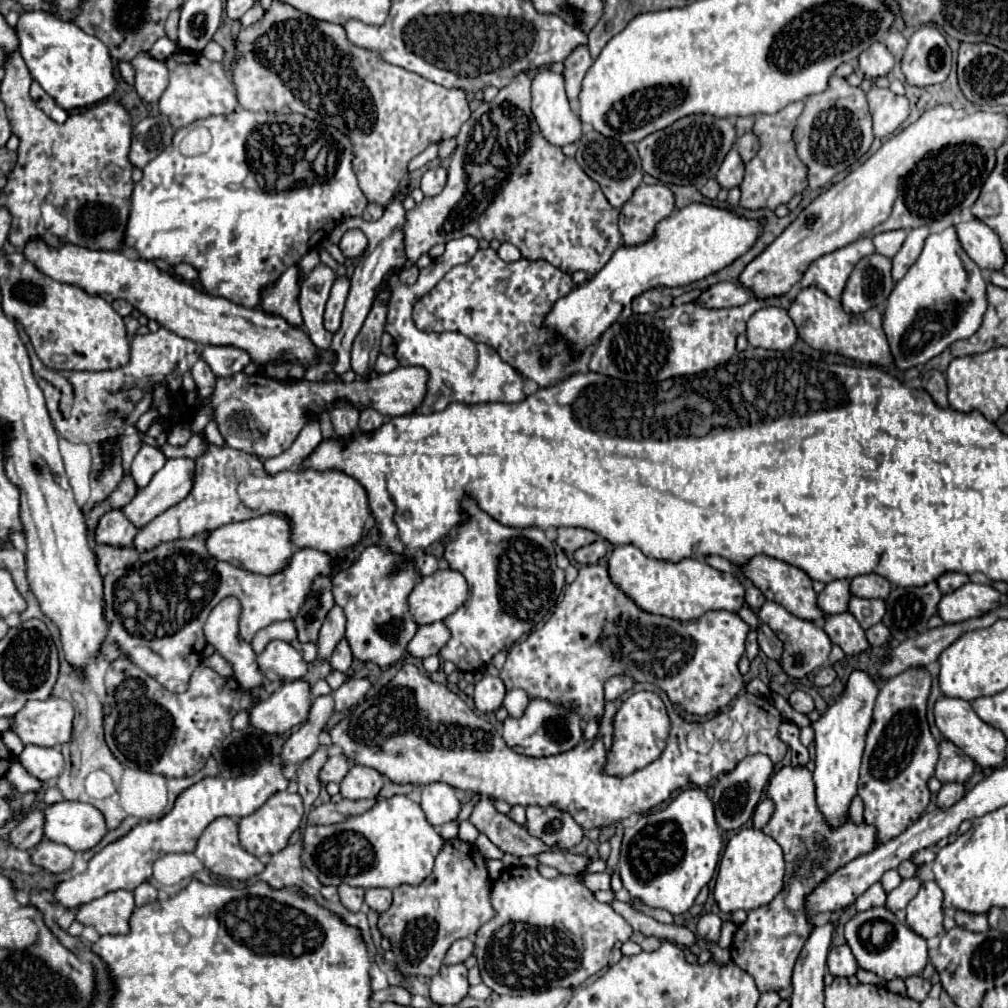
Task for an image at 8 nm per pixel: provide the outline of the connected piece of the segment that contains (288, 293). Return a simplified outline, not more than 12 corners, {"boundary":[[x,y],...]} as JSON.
{"boundary":[[288,267],[260,293],[266,313],[304,325],[298,309],[298,267]]}

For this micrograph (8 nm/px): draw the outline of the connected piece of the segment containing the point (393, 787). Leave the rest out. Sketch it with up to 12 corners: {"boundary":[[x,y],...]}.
{"boundary":[[392,781],[384,783],[380,797],[392,797],[396,793],[412,791],[412,785],[396,785]]}

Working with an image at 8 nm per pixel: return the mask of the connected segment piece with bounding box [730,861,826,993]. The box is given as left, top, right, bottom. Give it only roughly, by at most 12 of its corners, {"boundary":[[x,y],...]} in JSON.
{"boundary":[[802,861],[730,947],[760,993],[790,987],[808,939],[804,897],[826,877]]}

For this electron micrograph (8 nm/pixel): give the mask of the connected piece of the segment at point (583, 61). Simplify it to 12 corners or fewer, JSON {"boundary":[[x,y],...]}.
{"boundary":[[578,47],[564,61],[566,95],[578,111],[578,93],[594,59]]}

